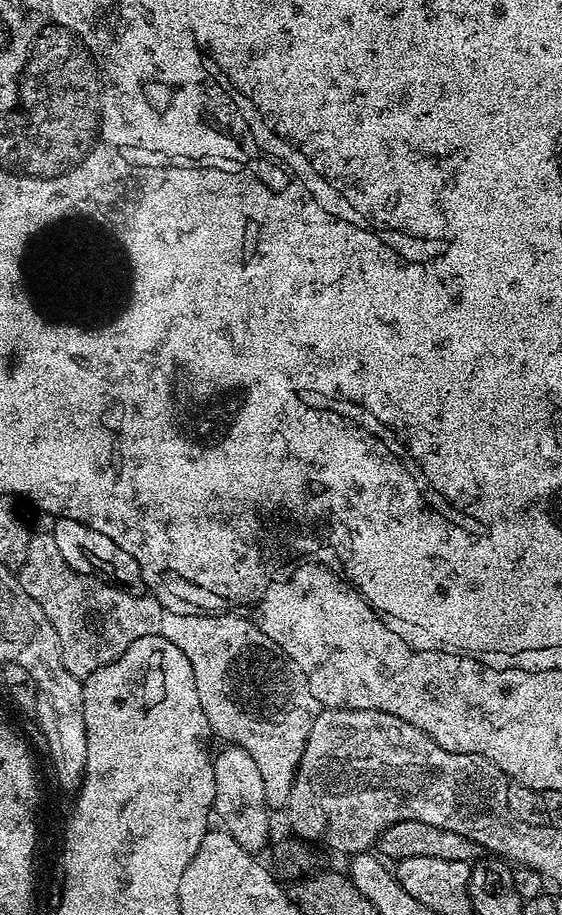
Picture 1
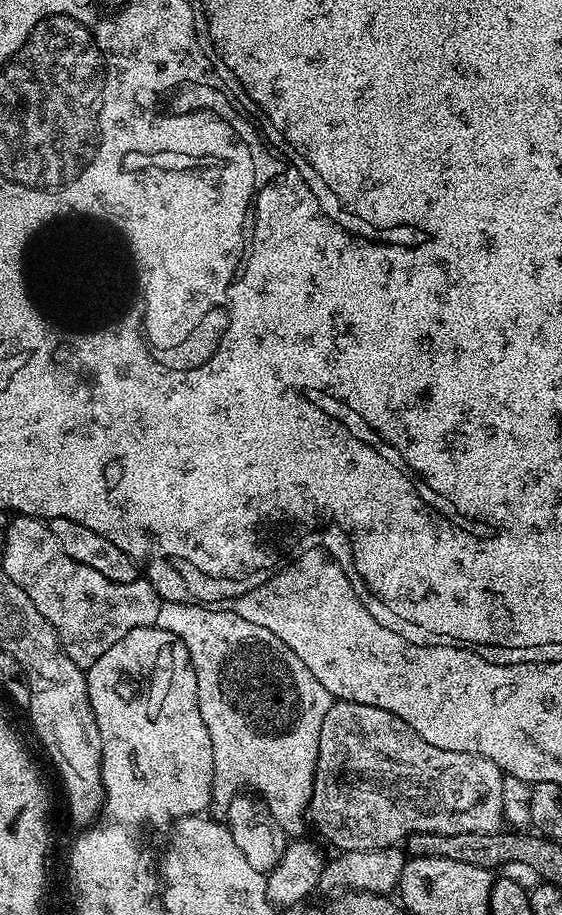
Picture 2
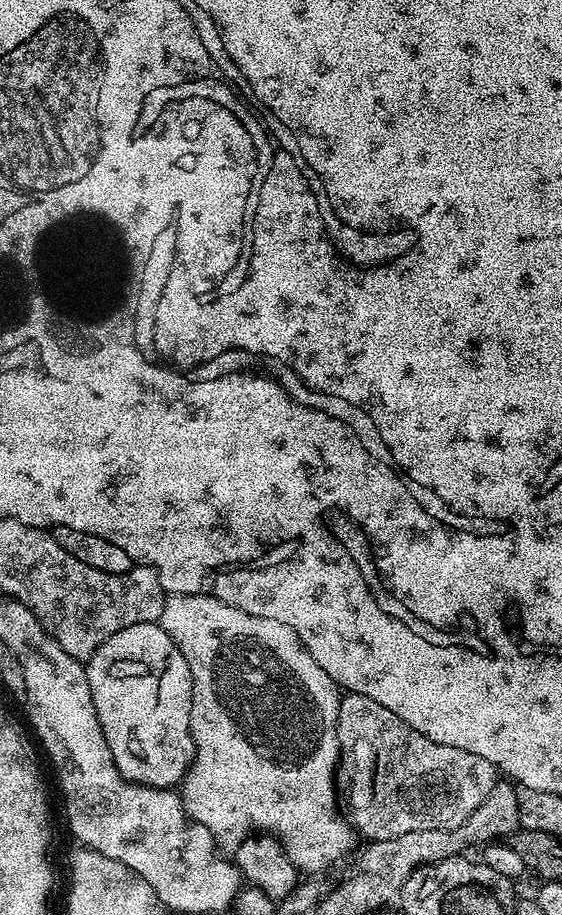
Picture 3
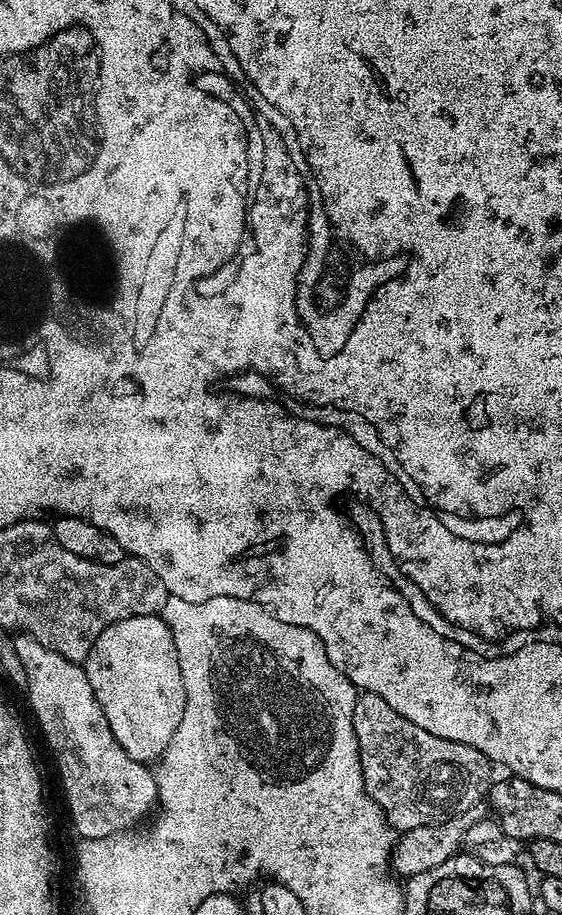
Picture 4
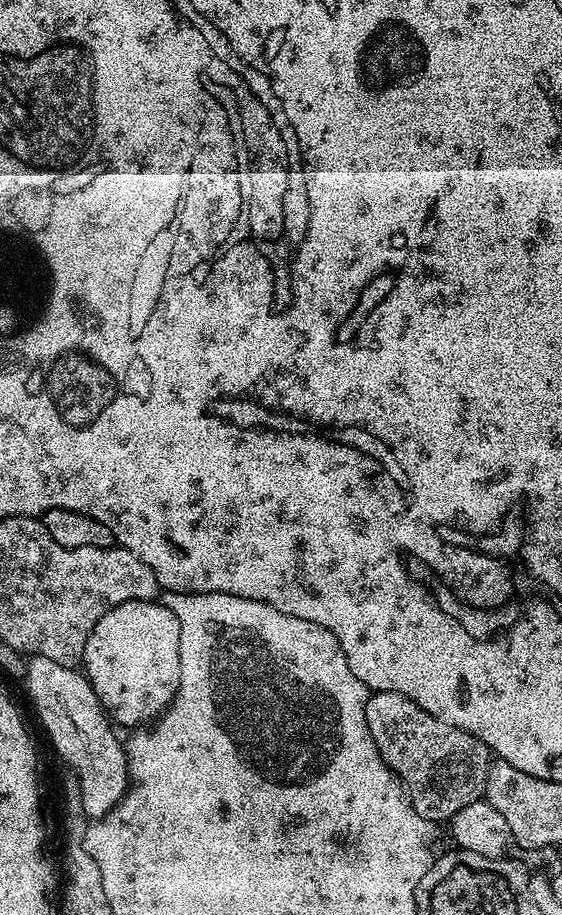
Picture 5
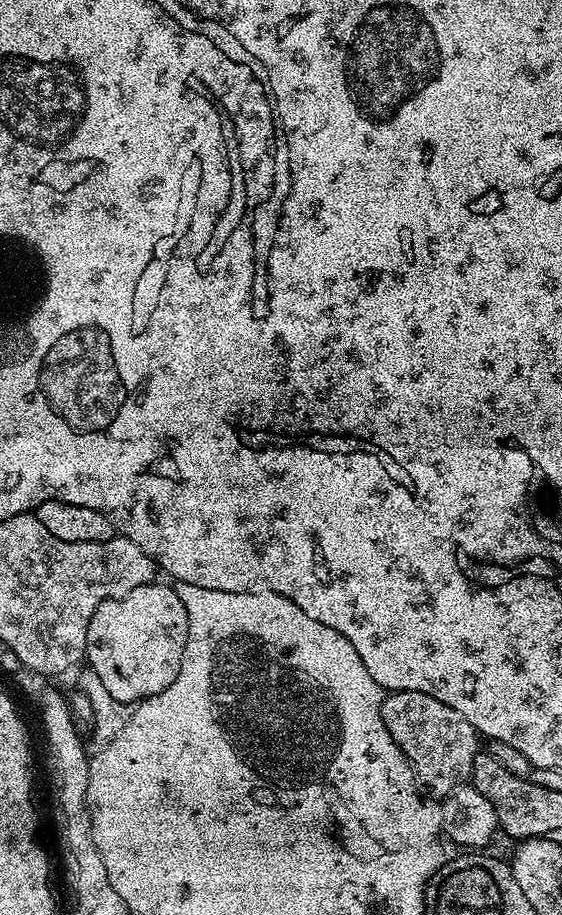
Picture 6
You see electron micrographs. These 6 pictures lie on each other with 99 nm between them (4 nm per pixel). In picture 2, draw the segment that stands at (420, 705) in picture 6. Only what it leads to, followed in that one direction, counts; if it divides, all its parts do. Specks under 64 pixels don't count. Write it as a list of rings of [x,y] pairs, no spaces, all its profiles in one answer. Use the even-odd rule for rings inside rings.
[[[336,700],[330,710],[326,710],[326,719],[322,722],[316,777],[312,783],[312,797],[306,816],[311,827],[313,824],[340,852],[391,848],[414,832],[498,832],[505,823],[500,785],[504,777],[490,758],[430,746],[426,738],[410,730],[410,726],[406,726],[402,718],[390,714],[390,710]]]

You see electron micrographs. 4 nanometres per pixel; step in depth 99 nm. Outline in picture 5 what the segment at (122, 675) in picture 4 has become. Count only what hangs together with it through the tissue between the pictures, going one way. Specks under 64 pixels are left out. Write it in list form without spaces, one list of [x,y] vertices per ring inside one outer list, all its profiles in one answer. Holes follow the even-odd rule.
[[[131,600],[114,606],[102,614],[88,636],[82,671],[91,682],[94,694],[98,694],[104,711],[121,729],[132,730],[155,721],[176,697],[180,685],[180,617],[171,612],[167,603],[156,600]]]

